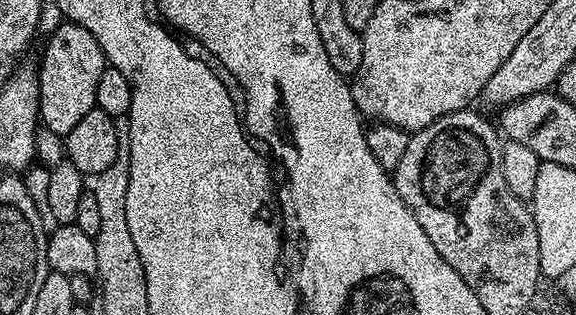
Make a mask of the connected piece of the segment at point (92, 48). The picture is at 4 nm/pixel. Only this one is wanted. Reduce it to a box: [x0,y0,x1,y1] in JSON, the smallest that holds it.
[38,23,108,138]

